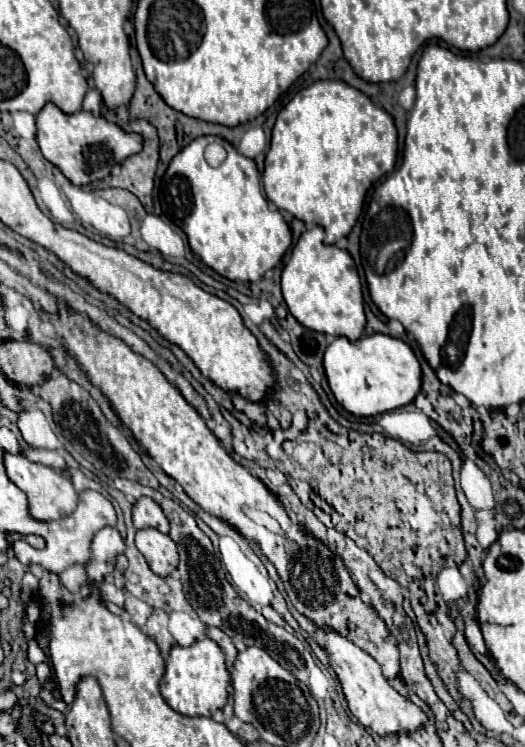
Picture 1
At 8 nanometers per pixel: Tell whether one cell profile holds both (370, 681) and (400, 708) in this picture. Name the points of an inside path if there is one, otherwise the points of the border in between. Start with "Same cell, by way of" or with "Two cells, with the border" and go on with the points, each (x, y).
Same cell, by way of (374, 690)

